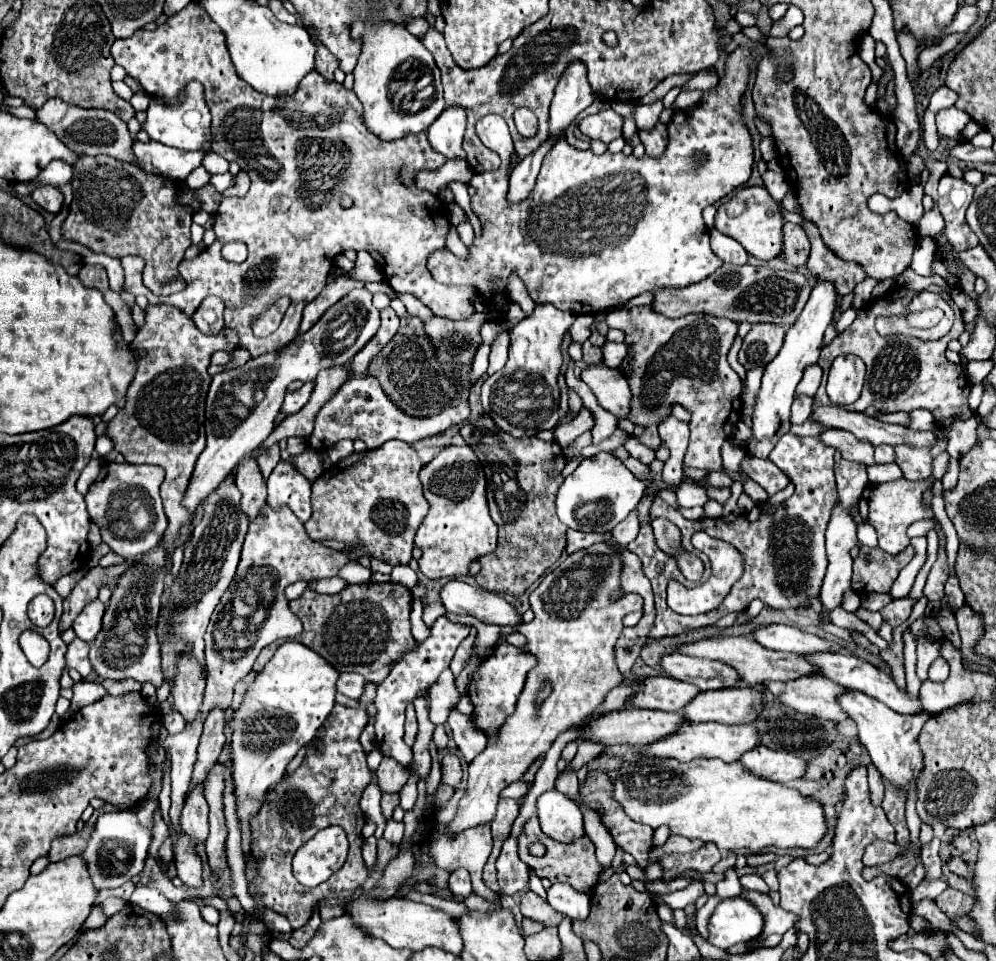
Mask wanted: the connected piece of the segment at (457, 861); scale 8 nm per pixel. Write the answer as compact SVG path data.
M433 825L435 829L431 831L431 837L435 837L435 841L431 843L431 857L433 861L437 863L437 867L441 869L447 869L447 871L455 871L457 867L465 867L469 873L471 873L471 881L473 881L473 893L483 897L485 901L489 903L499 903L501 897L491 891L483 879L481 879L481 871L483 871L483 865L487 863L489 855L491 855L491 847L493 847L493 841L491 841L491 829L489 825L481 825L481 827L475 827L475 829L467 829L463 833L459 833L455 839L449 839L445 837L445 825Z

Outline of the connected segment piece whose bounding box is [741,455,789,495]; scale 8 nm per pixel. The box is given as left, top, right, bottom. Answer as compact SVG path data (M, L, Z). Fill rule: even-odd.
M747 455L741 461L741 473L745 473L755 483L763 485L769 495L775 495L777 491L785 489L785 485L789 483L785 473L777 465L773 465L769 459L757 459Z

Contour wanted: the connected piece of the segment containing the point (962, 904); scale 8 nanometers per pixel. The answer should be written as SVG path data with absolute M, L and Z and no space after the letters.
M945 889L935 903L939 905L939 909L949 917L949 919L957 919L957 917L965 917L969 913L969 909L973 907L975 899L957 891L957 889Z

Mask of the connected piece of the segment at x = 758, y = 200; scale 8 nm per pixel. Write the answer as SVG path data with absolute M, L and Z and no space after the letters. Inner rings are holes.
M765 187L737 189L737 193L725 201L715 215L715 229L737 239L749 255L761 261L771 261L783 251L783 225L785 219L781 215L781 205L767 193Z

